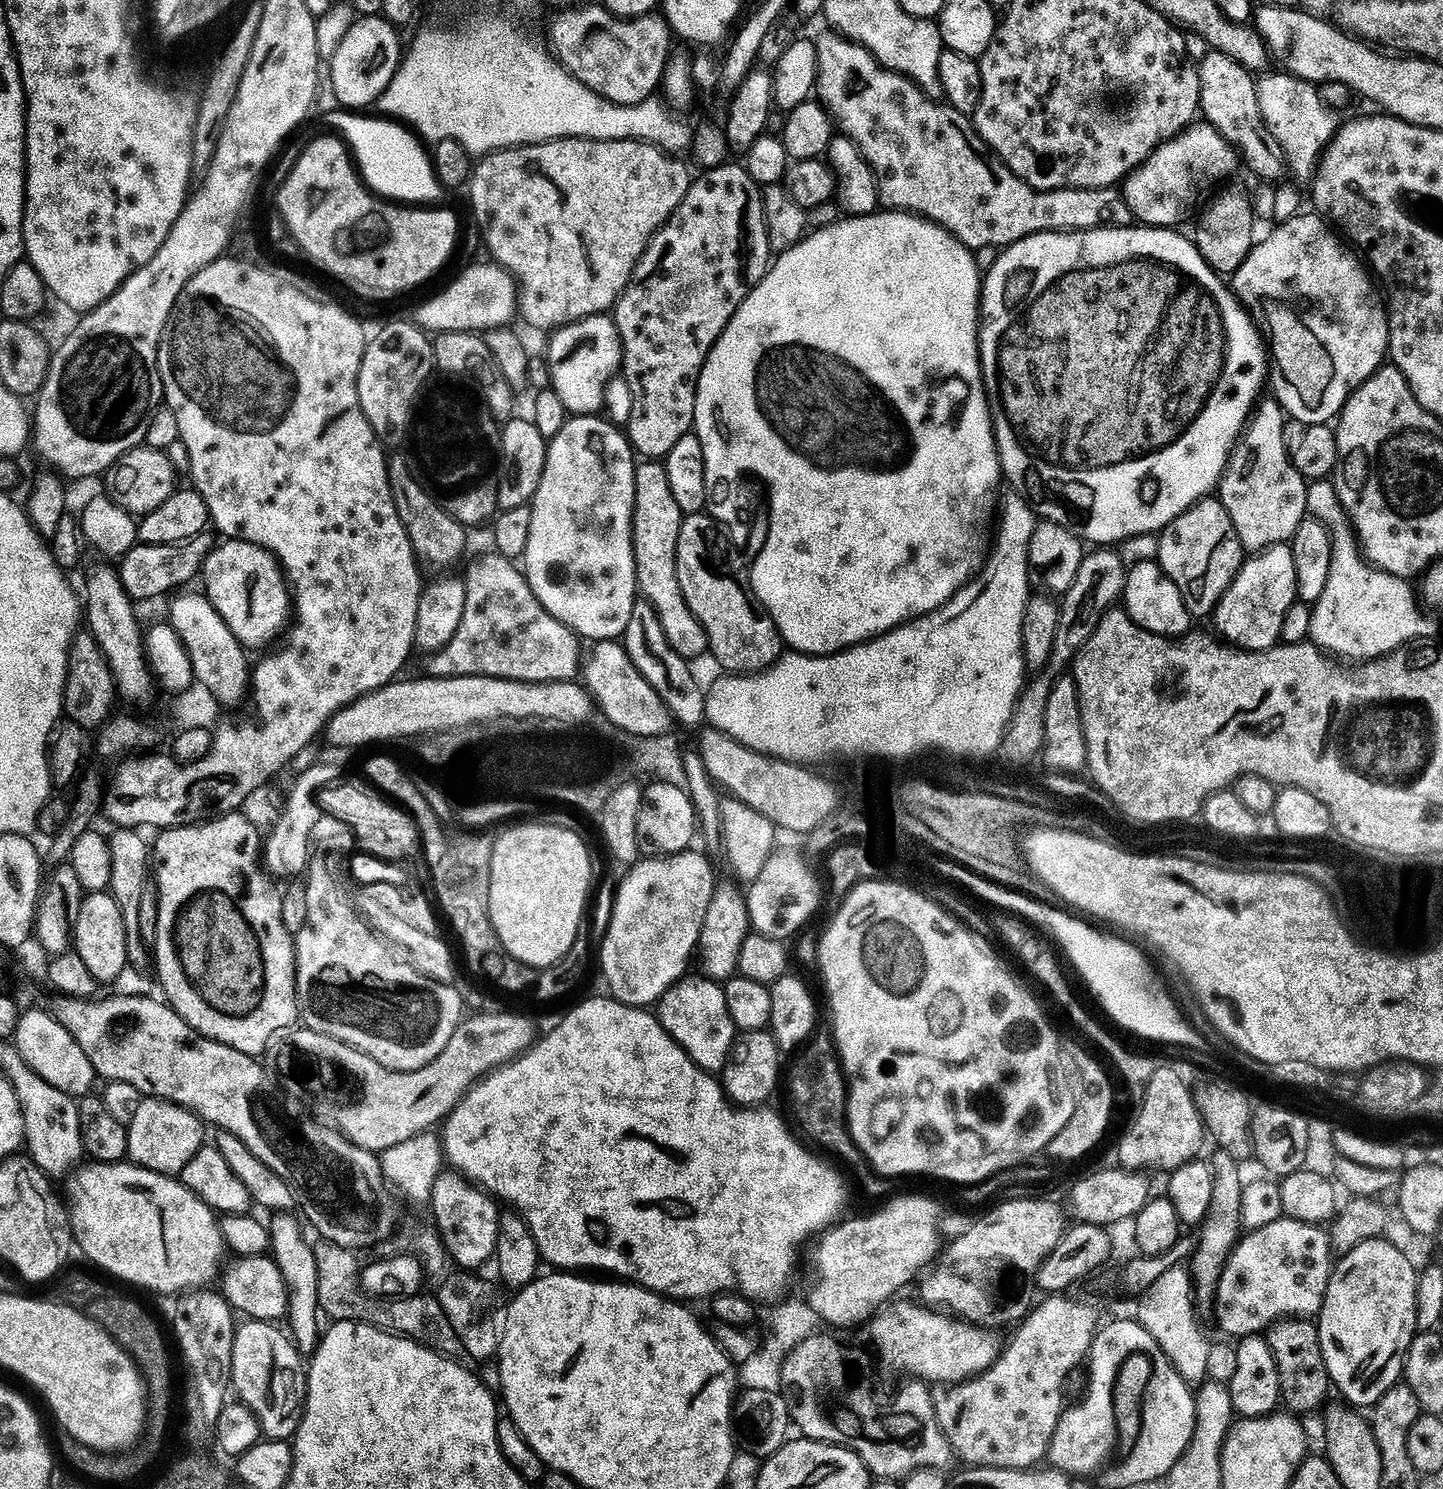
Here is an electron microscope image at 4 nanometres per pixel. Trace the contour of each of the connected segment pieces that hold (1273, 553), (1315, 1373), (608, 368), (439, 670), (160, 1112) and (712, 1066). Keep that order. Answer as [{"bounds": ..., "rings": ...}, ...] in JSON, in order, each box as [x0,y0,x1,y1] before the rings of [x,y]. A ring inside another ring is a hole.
[{"bounds":[1214,543,1297,652],"rings":[[[1291,543],[1279,544],[1267,548],[1265,552],[1255,553],[1245,559],[1240,573],[1220,599],[1214,613],[1215,631],[1221,641],[1245,652],[1264,652],[1281,643],[1284,623],[1288,620],[1288,611],[1292,603],[1297,603],[1296,571]]]},{"bounds":[1266,1318,1330,1413],"rings":[[[1304,1318],[1278,1320],[1266,1333],[1274,1362],[1278,1362],[1280,1398],[1289,1413],[1312,1412],[1320,1404],[1320,1399],[1330,1392],[1330,1381],[1326,1362],[1322,1358],[1320,1329],[1315,1323]]]},{"bounds":[546,315,624,416],"rings":[[[611,315],[587,316],[585,320],[579,320],[568,324],[565,328],[558,328],[551,333],[546,359],[548,373],[552,379],[551,391],[562,398],[562,406],[572,416],[594,416],[601,410],[604,404],[604,395],[608,392],[608,383],[621,371],[624,363],[624,351],[620,345],[620,335],[616,329],[616,321]]]},{"bounds":[428,554,582,684],"rings":[[[492,554],[492,556],[480,556],[468,568],[468,573],[462,576],[465,584],[465,613],[462,614],[461,625],[458,626],[457,633],[450,643],[440,652],[435,653],[429,660],[431,660],[428,668],[429,675],[435,679],[442,677],[494,677],[498,680],[520,680],[523,684],[563,684],[565,682],[572,682],[577,679],[577,676],[582,670],[582,652],[580,656],[580,644],[582,645],[581,637],[577,636],[571,628],[567,628],[562,622],[554,619],[548,611],[540,605],[538,598],[533,594],[532,587],[528,585],[528,577],[513,561],[499,554]]]},{"bounds":[127,1099,205,1177],"rings":[[[145,1099],[136,1108],[132,1121],[127,1121],[127,1159],[151,1172],[161,1172],[164,1176],[179,1177],[189,1164],[197,1159],[204,1144],[205,1125],[195,1112],[170,1104],[166,1100]]]},{"bounds":[658,974,738,1073],"rings":[[[700,974],[693,980],[680,980],[660,999],[658,1019],[672,1041],[683,1048],[703,1072],[723,1073],[728,1054],[738,1039],[738,1029],[730,1018],[724,989],[717,981]]]}]

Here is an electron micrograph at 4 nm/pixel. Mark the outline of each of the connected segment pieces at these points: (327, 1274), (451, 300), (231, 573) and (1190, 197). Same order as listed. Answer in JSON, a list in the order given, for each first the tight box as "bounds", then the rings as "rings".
[{"bounds":[318,1242,465,1361],"rings":[[[332,1242],[327,1245],[328,1252],[320,1252],[318,1263],[320,1266],[320,1306],[325,1313],[332,1315],[333,1321],[359,1318],[364,1322],[375,1322],[379,1327],[405,1338],[411,1338],[415,1343],[425,1345],[450,1360],[459,1361],[460,1355],[465,1355],[464,1341],[450,1326],[450,1318],[442,1310],[439,1299],[435,1295],[405,1296],[399,1300],[389,1300],[386,1306],[380,1302],[373,1302],[362,1295],[358,1287],[358,1277],[362,1268],[351,1251],[341,1248]]]},{"bounds":[415,264,518,334],"rings":[[[476,264],[468,268],[445,292],[428,300],[416,312],[415,323],[429,334],[475,332],[487,334],[509,327],[518,316],[518,285],[511,272],[499,264]]]},{"bounds":[203,539,290,649],"rings":[[[225,539],[206,557],[203,580],[203,595],[245,649],[260,648],[285,631],[290,620],[290,589],[283,568],[266,550],[244,540]]]},{"bounds":[1122,122,1238,229],"rings":[[[1196,122],[1160,145],[1122,184],[1122,195],[1141,225],[1149,228],[1179,229],[1192,211],[1201,207],[1204,195],[1219,180],[1236,172],[1238,153],[1230,141],[1210,123]]]}]

